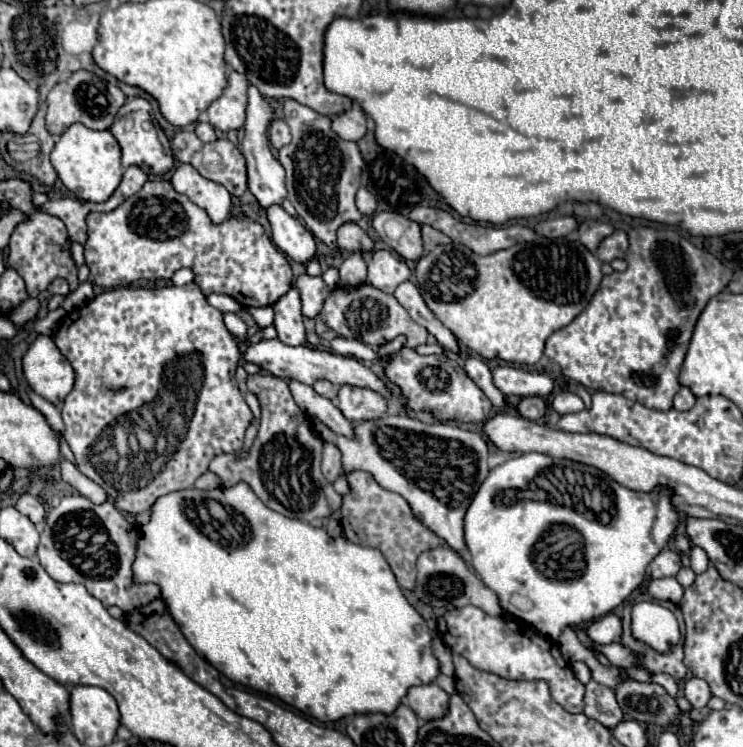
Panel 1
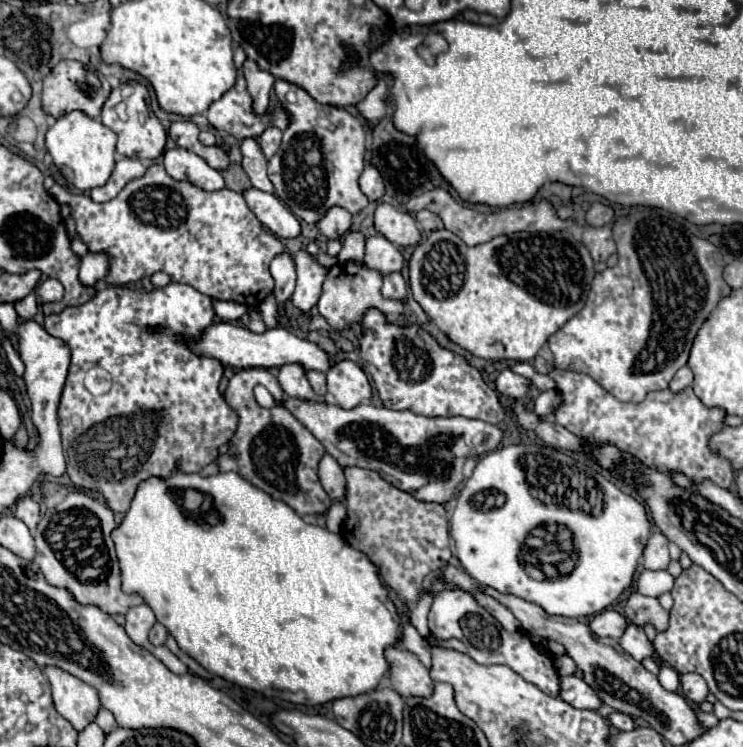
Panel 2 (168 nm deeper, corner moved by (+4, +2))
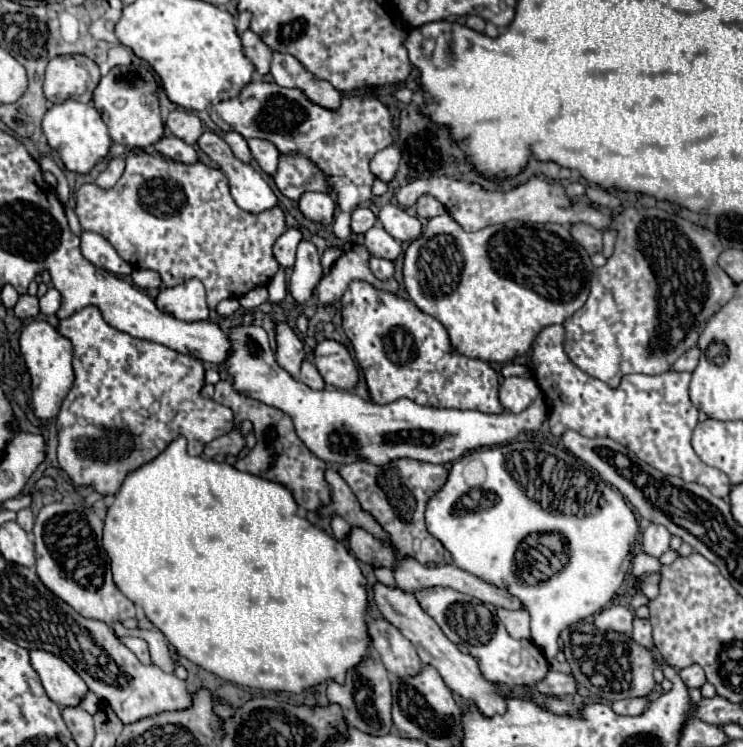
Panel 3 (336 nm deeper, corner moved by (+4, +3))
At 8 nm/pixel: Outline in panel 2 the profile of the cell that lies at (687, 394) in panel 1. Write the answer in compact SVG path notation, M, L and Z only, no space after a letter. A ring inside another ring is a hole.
M683 366L683 368L679 368L679 370L677 370L677 374L673 376L673 380L671 380L669 388L671 388L673 392L679 392L681 388L691 386L691 382L693 382L693 372L691 372L691 368L689 368L689 366Z

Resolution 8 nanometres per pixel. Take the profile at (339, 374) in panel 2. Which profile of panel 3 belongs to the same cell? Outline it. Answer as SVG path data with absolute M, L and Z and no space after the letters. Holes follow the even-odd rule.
M325 339L315 347L315 367L323 381L337 389L351 391L359 383L359 371L345 345Z

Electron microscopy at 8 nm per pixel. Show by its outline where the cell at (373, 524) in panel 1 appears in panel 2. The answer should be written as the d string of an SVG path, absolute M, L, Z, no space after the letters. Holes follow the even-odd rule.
M351 466L345 468L345 478L347 520L341 530L343 538L379 568L379 578L389 588L403 600L415 604L423 578L429 572L445 568L451 558L445 506L413 498L409 492L383 480L375 470Z

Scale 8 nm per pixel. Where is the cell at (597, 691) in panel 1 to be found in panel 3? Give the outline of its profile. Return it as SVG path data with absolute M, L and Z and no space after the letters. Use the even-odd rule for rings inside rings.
M549 671L547 677L543 681L537 683L537 689L543 695L555 695L555 697L565 697L565 695L573 695L577 693L577 683L571 675L559 673L559 671Z

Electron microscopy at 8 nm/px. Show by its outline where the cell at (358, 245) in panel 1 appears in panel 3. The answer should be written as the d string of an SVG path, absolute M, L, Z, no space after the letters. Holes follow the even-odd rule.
M305 193L299 199L299 209L309 221L321 223L323 227L331 227L337 203L331 199L331 195L325 193Z

